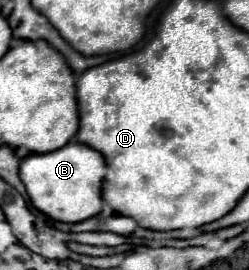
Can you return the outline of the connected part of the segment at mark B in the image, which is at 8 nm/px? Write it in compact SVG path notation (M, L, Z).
M77 140L47 154L29 154L21 160L19 168L19 178L25 184L31 204L57 222L83 222L99 214L103 204L101 182L105 174L107 164L103 156Z

